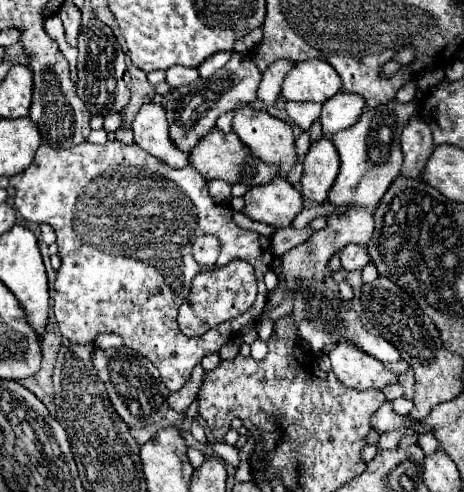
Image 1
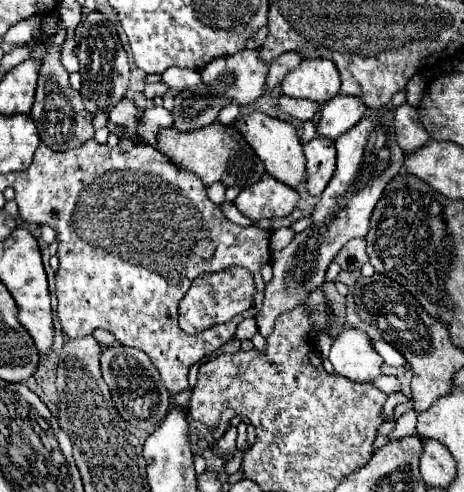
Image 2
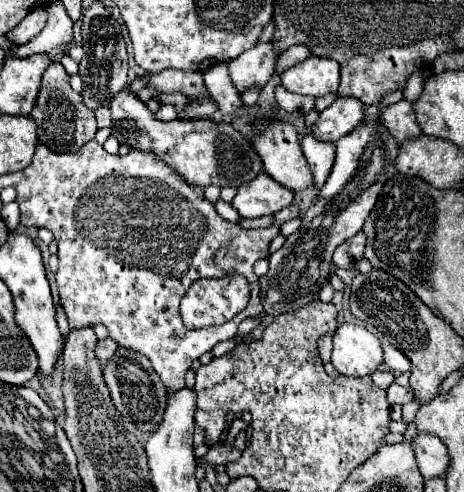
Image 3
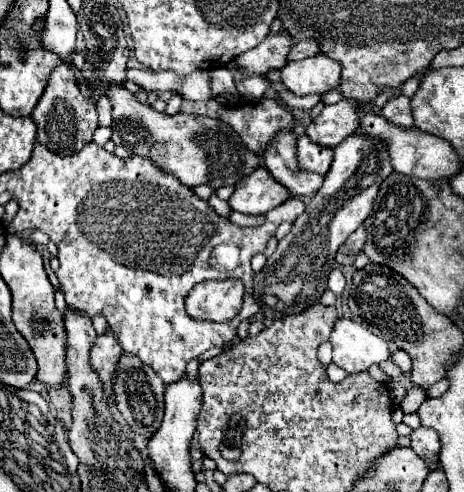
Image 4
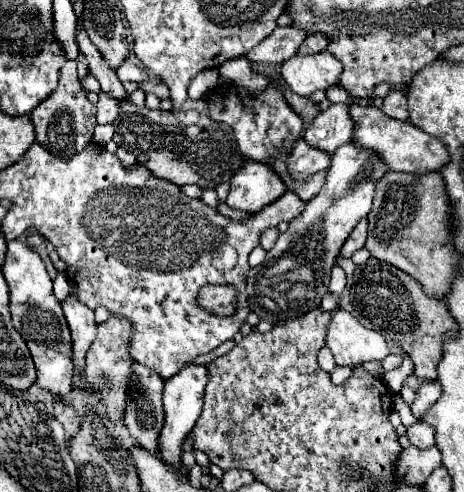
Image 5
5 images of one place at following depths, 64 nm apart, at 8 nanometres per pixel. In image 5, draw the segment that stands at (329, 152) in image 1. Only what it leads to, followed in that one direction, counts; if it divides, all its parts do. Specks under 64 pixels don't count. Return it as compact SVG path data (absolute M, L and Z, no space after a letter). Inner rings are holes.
M298 140L292 148L290 160L288 160L288 172L296 180L304 180L312 176L314 172L326 170L330 166L330 154L318 148L308 146L304 140Z

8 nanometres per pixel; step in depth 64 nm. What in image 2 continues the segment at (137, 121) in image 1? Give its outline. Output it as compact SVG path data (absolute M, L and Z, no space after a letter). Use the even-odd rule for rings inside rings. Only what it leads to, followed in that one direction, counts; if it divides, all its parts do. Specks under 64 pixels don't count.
M163 106L145 109L140 116L140 128L138 128L140 142L156 148L156 136L160 134L162 128L168 128L168 124L172 124L170 110Z

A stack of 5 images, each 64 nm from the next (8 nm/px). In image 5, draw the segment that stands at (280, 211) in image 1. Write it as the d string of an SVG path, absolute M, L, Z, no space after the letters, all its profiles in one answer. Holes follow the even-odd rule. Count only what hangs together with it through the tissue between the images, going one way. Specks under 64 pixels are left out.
M254 160L244 164L244 170L240 170L232 178L230 186L232 188L226 198L226 204L248 214L260 212L268 204L276 202L286 190L284 182L274 174L268 164Z

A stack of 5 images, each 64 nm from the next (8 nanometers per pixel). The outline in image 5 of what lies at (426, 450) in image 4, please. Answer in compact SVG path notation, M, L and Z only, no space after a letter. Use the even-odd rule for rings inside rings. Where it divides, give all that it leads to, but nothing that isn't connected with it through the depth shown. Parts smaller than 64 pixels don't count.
M416 422L414 426L408 428L406 436L410 438L410 442L416 446L416 448L430 448L430 446L436 446L436 438L434 438L434 428L424 424L424 422Z

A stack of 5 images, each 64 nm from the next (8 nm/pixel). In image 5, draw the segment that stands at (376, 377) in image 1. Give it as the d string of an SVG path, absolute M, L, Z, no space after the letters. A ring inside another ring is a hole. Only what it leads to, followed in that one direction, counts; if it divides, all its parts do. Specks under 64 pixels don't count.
M344 310L332 312L326 346L332 350L332 356L334 356L334 360L336 360L338 366L350 366L350 368L362 366L364 362L372 362L372 360L384 360L390 354L388 344L386 344L386 340L384 340L382 334L378 334L378 332L362 326L352 314L348 314Z

